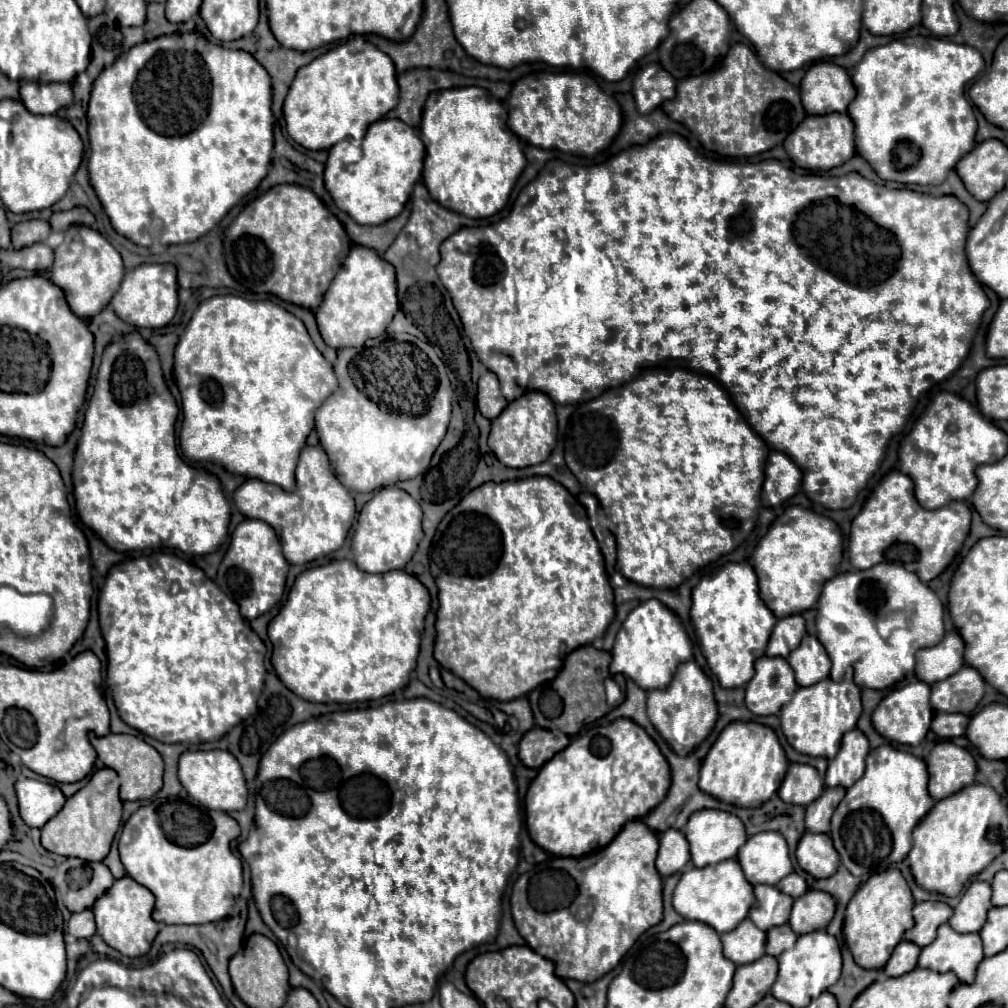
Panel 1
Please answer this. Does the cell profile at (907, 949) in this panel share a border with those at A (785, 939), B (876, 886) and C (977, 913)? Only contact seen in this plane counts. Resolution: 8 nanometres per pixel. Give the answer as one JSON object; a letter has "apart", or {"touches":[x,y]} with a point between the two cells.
{"A":"apart","B":{"touches":[891,953]},"C":"apart"}

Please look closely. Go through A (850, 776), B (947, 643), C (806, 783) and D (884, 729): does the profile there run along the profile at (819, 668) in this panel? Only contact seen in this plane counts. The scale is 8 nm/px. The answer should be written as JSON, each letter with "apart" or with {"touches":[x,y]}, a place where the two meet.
{"A":"apart","B":"apart","C":"apart","D":"apart"}

